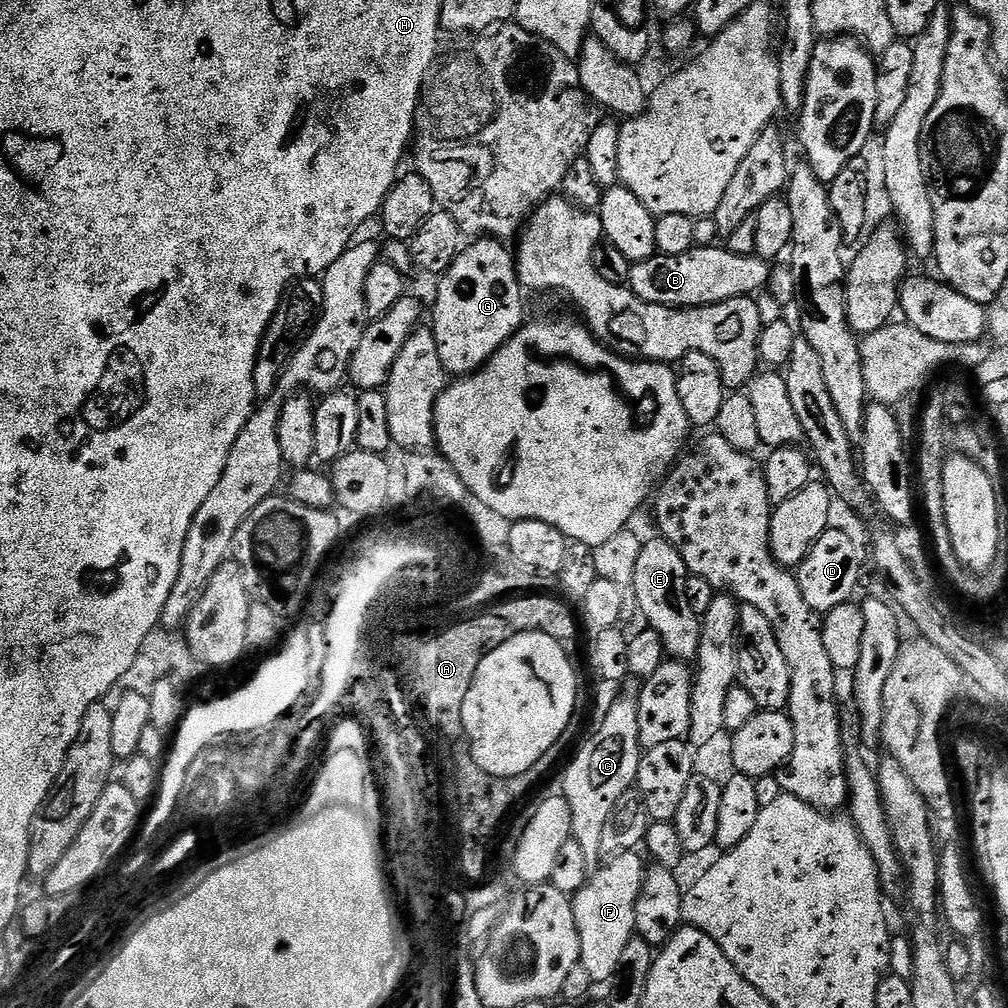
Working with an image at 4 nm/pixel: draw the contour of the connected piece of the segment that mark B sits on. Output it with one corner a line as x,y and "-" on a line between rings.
724,246
691,248
684,254
651,256
633,263
628,286
643,301
668,307
700,307
730,298
755,295
771,276
769,261
756,254
732,252

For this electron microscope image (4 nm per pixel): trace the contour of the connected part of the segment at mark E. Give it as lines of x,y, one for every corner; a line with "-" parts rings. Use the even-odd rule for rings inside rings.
645,539
640,545
630,592
636,595
636,604
648,619
647,623
661,636
665,653
673,660
692,662
700,645
700,620
694,610
690,610
690,601
686,599
686,582
690,573
686,562
682,562
682,554
674,550
669,540
655,539

